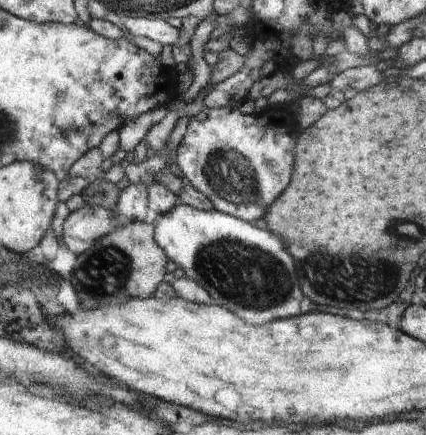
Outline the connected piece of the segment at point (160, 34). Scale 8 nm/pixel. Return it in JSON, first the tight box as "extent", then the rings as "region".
{"extent":[122,17,179,46],"region":[[[124,17],[122,23],[124,23],[124,30],[133,36],[148,38],[162,46],[173,46],[178,41],[179,29],[169,25],[166,20]]]}

